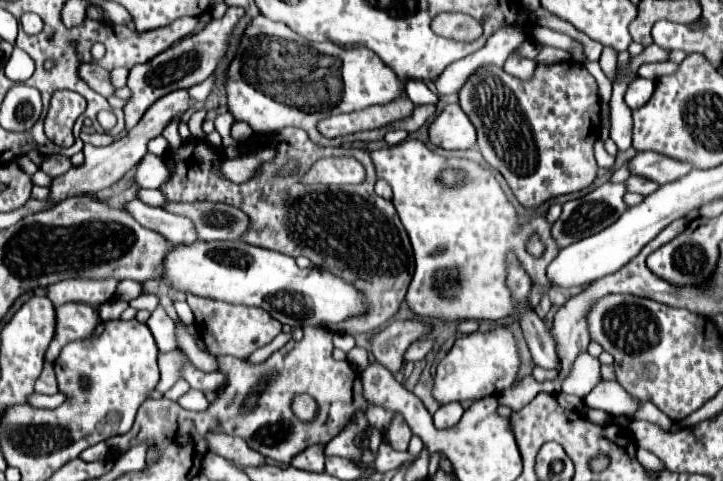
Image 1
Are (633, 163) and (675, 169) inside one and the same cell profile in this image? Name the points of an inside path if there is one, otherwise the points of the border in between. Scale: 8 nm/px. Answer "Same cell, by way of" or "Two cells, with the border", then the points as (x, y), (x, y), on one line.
Same cell, by way of (663, 175)

